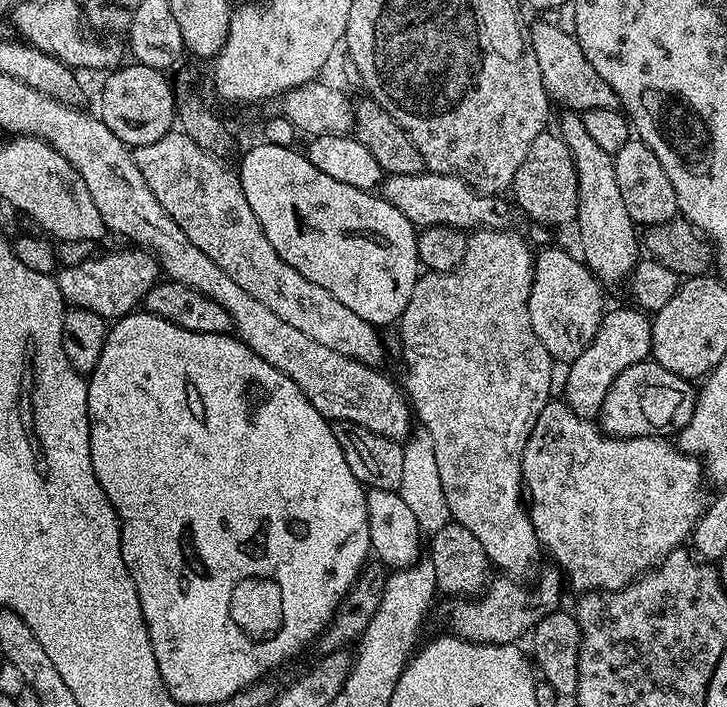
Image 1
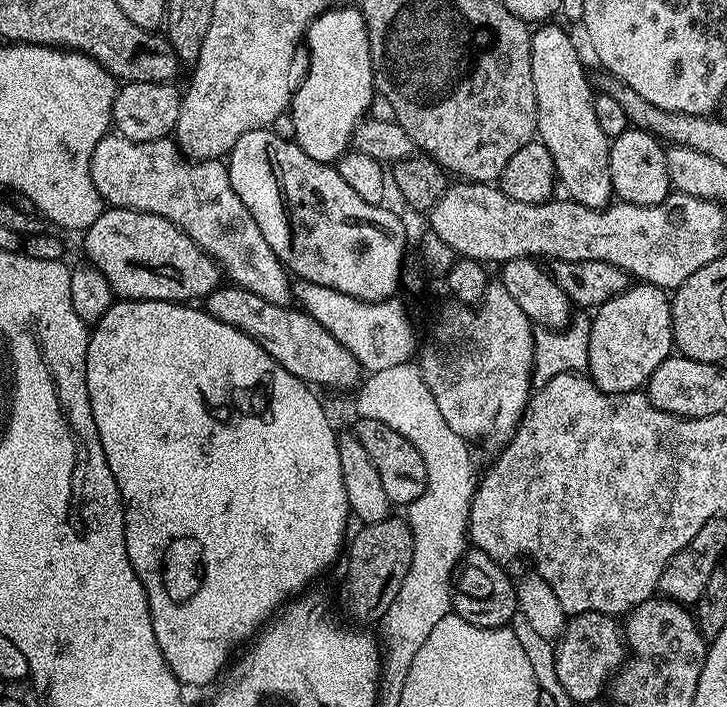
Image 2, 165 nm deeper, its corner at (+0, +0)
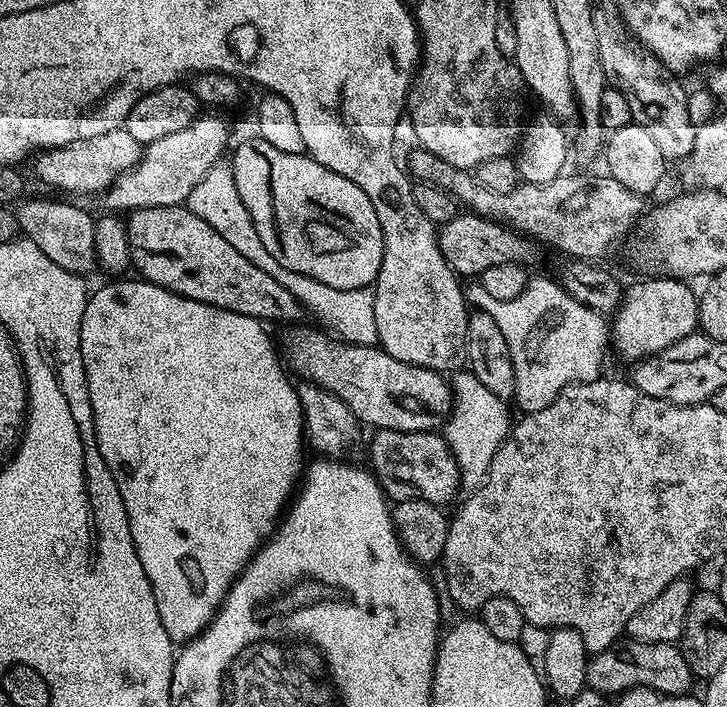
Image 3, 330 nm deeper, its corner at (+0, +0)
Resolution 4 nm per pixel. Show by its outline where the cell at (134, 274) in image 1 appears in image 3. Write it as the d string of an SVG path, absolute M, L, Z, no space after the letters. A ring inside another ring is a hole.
M162 206L161 208L137 208L127 217L128 241L130 242L130 254L132 255L131 267L137 268L139 275L152 284L162 286L179 296L185 296L191 300L197 300L210 306L218 306L222 310L230 310L234 314L246 314L250 318L261 322L277 320L283 326L292 326L306 316L306 309L300 304L294 294L290 294L285 286L277 279L266 274L250 258L238 254L210 222L202 222L198 214L189 212L184 206Z

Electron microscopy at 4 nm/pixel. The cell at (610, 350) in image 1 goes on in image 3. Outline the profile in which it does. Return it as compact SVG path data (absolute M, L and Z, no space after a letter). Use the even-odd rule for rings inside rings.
M671 276L640 278L637 284L627 285L620 306L610 320L610 344L622 359L639 362L656 356L662 350L693 335L700 323L700 302L692 293L691 283Z

